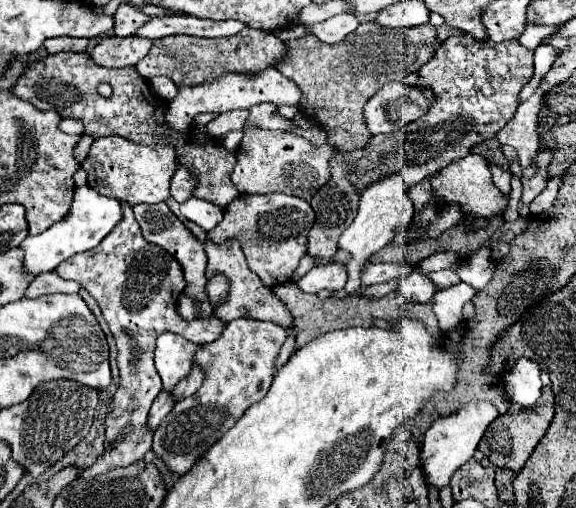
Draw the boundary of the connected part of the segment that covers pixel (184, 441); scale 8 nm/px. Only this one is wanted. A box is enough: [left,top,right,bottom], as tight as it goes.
[151,318,287,476]

